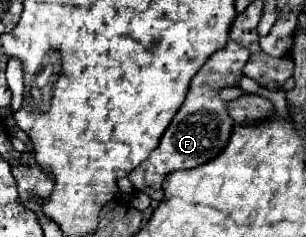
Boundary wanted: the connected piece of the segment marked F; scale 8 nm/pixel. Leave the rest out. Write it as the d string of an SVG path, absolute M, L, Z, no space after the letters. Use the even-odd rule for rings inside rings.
M227 41L227 45L219 51L215 51L207 63L201 67L201 71L191 79L189 93L185 97L185 103L173 117L171 125L161 137L159 147L139 165L131 171L129 181L135 185L137 191L149 195L155 201L163 199L163 179L171 171L179 169L193 169L199 167L213 157L217 157L229 143L229 137L233 133L233 121L227 111L227 103L219 97L219 91L223 87L239 87L239 81L243 77L243 67L249 61L249 53L245 47L237 45L235 41Z

